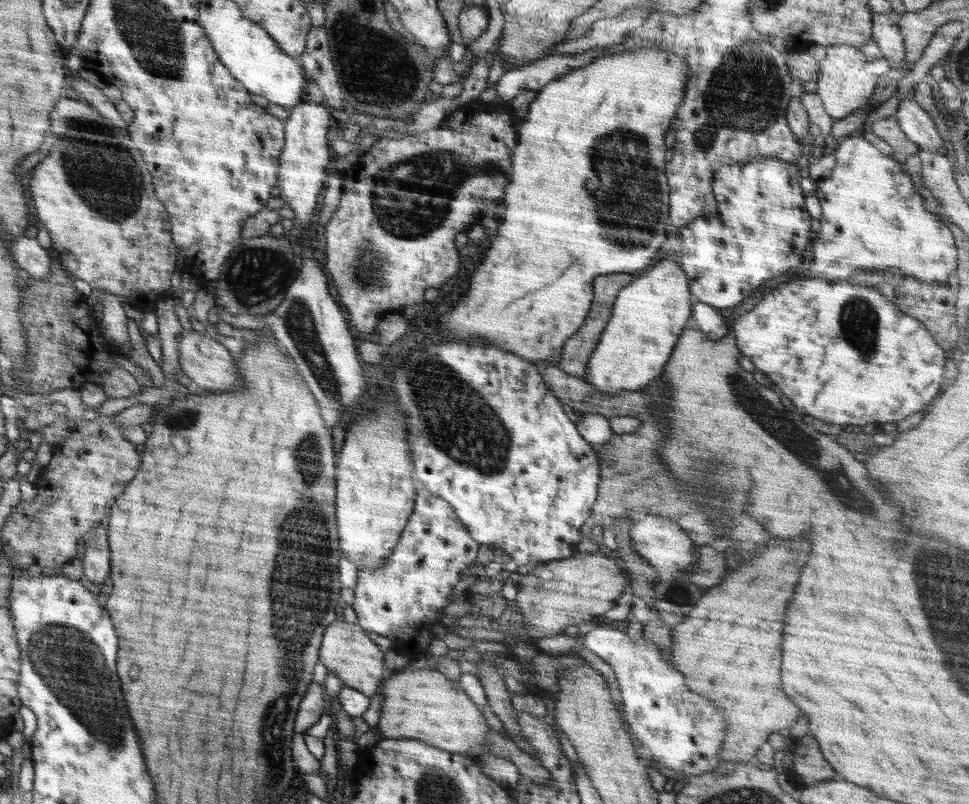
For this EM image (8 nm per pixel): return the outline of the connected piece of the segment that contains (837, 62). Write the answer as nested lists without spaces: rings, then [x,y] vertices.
[[[847,44],[826,47],[826,56],[819,61],[816,94],[823,102],[823,109],[835,120],[844,118],[857,108],[867,107],[878,78],[890,71],[886,59],[864,59],[860,49]]]

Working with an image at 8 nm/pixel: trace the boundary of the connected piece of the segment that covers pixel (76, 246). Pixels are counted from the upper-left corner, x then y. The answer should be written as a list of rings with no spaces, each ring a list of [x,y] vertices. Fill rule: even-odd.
[[[64,97],[62,100],[58,100],[57,106],[53,108],[52,115],[49,116],[52,120],[52,127],[50,132],[54,134],[55,140],[52,144],[52,149],[48,152],[48,156],[41,161],[39,165],[33,168],[34,174],[32,174],[32,180],[30,180],[30,196],[32,200],[33,212],[38,217],[37,221],[40,221],[52,240],[53,256],[60,264],[65,266],[74,277],[83,280],[88,283],[91,288],[101,288],[103,292],[112,293],[115,295],[125,296],[129,301],[134,302],[136,298],[146,299],[150,294],[162,294],[170,288],[170,276],[174,272],[174,266],[176,266],[176,246],[172,238],[171,224],[169,216],[164,209],[163,204],[154,196],[154,186],[152,186],[152,176],[149,174],[148,166],[145,165],[141,152],[134,140],[130,140],[131,136],[126,134],[127,129],[116,132],[116,138],[114,138],[114,123],[108,122],[105,116],[100,116],[92,106],[86,104],[86,102],[80,102],[70,97]]]

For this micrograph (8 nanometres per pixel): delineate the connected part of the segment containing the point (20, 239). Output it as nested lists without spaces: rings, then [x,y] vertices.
[[[20,235],[10,238],[9,252],[17,266],[25,273],[26,277],[36,280],[44,280],[51,274],[51,257],[48,255],[36,238]]]

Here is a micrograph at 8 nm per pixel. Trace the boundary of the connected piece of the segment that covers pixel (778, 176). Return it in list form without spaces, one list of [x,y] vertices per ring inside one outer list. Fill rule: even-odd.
[[[748,160],[746,164],[720,165],[711,182],[717,212],[700,216],[679,229],[682,238],[682,259],[679,264],[688,278],[691,296],[695,302],[719,310],[730,310],[750,297],[772,276],[796,268],[810,244],[810,214],[805,206],[805,195],[800,188],[800,168],[782,160]]]

